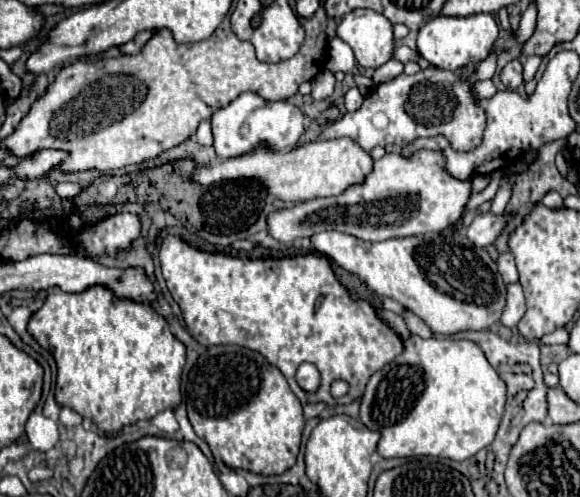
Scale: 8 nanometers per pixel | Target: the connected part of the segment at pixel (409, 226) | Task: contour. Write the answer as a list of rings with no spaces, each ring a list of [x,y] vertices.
[[[414,150],[410,158],[400,152],[384,154],[374,162],[374,172],[360,186],[352,186],[336,198],[314,198],[294,208],[276,210],[268,216],[268,230],[276,240],[292,242],[310,238],[322,230],[338,230],[362,240],[378,242],[408,238],[426,232],[442,232],[452,226],[472,198],[472,178],[458,180],[446,172],[444,154],[438,150]]]

